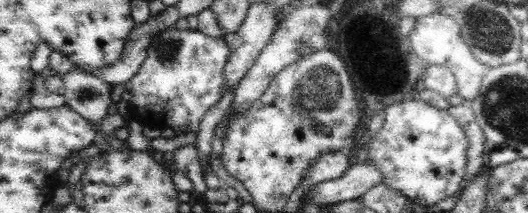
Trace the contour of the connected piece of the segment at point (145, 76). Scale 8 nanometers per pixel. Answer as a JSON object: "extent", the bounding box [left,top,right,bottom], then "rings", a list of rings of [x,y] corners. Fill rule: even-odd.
{"extent":[127,28,231,134],"rings":[[[167,28],[155,34],[151,40],[151,49],[147,52],[143,64],[139,70],[130,78],[127,83],[127,89],[132,92],[131,100],[128,106],[131,117],[139,119],[141,125],[149,125],[156,129],[173,128],[175,134],[186,132],[199,132],[199,123],[205,112],[214,104],[221,100],[223,94],[223,84],[225,84],[225,75],[223,68],[231,56],[231,45],[223,39],[213,38],[203,34],[196,29],[176,29]]]}

